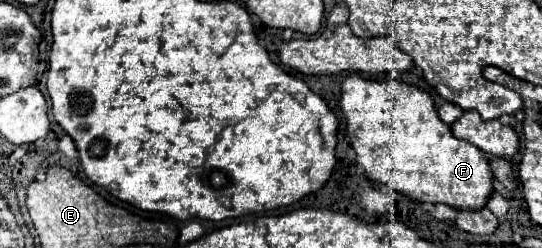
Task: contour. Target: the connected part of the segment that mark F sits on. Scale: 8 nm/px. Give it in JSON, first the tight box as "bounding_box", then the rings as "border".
{"bounding_box":[339,73,493,209],"border":[[[352,73],[341,83],[339,107],[347,119],[347,135],[355,151],[355,159],[371,181],[385,183],[391,191],[405,193],[423,203],[445,203],[453,209],[485,207],[489,195],[493,193],[493,175],[487,165],[487,155],[475,145],[453,137],[451,127],[439,119],[429,93],[403,81],[373,81]]]}

